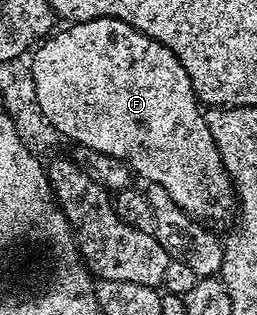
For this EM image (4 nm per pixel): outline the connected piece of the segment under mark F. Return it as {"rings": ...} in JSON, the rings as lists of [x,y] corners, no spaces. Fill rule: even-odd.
{"rings":[[[95,18],[85,22],[74,22],[64,29],[68,30],[57,29],[51,36],[45,37],[35,47],[36,55],[33,57],[31,55],[30,58],[30,77],[34,82],[34,90],[37,92],[38,105],[42,108],[42,114],[49,124],[58,130],[61,139],[69,138],[70,141],[77,142],[75,144],[77,147],[94,152],[106,152],[106,156],[114,156],[118,160],[127,162],[139,177],[140,174],[144,177],[145,183],[153,182],[166,188],[166,192],[170,192],[170,200],[174,200],[178,208],[185,210],[197,222],[216,227],[230,221],[231,218],[235,219],[238,214],[238,195],[232,175],[224,166],[224,157],[216,147],[214,136],[210,136],[210,128],[204,119],[204,110],[196,96],[196,87],[192,85],[188,70],[182,68],[178,56],[174,56],[174,52],[170,52],[170,48],[166,48],[158,40],[146,36],[138,28],[117,18]]]}

